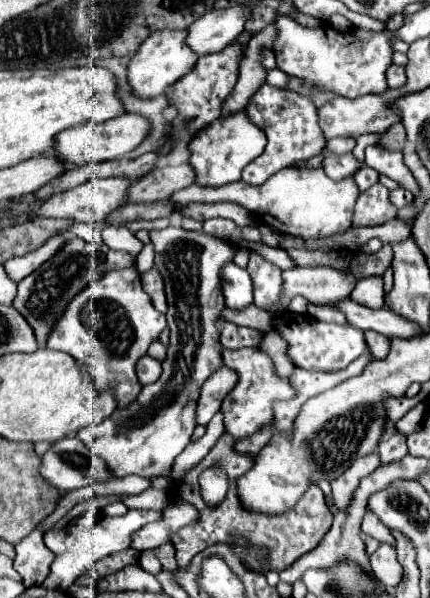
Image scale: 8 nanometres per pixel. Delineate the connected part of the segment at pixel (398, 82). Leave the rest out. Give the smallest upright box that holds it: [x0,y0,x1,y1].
[387,65,407,87]

